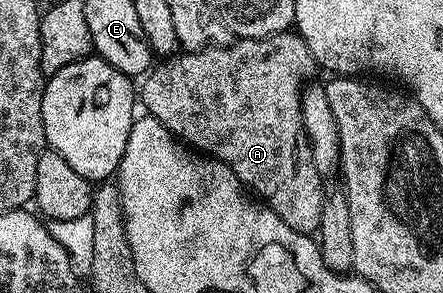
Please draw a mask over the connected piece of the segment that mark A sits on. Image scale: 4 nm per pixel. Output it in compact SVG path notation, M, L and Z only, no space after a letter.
M297 32L274 33L270 37L243 37L230 45L179 52L162 63L159 69L151 68L141 82L140 101L146 104L145 112L164 123L166 130L179 141L215 157L217 161L225 161L247 190L261 198L269 209L276 211L288 227L314 235L317 234L320 211L324 207L324 178L312 163L312 151L300 113L302 91L313 78L310 76L314 69L316 62L312 51L308 51L306 40Z

